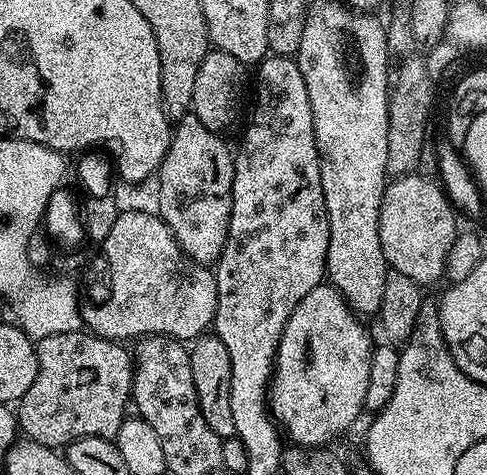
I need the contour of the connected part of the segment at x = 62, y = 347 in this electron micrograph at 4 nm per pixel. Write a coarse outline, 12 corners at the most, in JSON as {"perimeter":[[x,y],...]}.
{"perimeter":[[37,339],[16,406],[31,442],[117,439],[132,398],[121,341]]}

